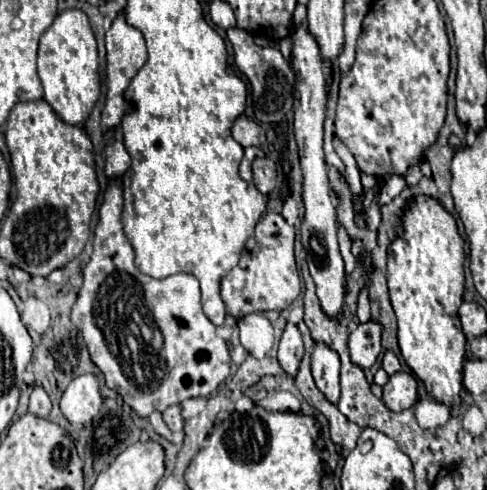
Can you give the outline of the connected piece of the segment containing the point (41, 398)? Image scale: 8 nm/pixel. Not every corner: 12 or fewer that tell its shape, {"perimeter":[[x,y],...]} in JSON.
{"perimeter":[[40,385],[30,395],[28,411],[48,417],[50,397]]}

